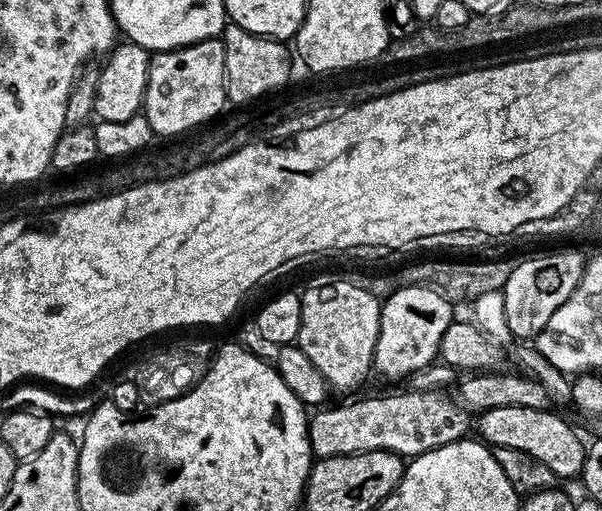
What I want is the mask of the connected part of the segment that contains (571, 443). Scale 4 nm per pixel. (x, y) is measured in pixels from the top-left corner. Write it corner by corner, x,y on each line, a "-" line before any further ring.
506,405
502,409
490,409
479,412
480,435
485,444
492,447
509,447
522,453
530,453
530,457
542,461
546,469
556,474
557,480
572,479
581,474
584,469
586,443
580,440
580,435
560,415
555,415
552,409
530,409

